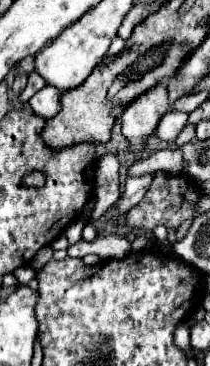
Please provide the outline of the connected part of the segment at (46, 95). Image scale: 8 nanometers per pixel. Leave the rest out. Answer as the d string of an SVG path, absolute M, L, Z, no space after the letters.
M44 86L40 92L36 92L30 98L30 108L34 114L42 116L42 118L52 118L54 114L58 114L58 106L60 106L60 90L54 86Z

